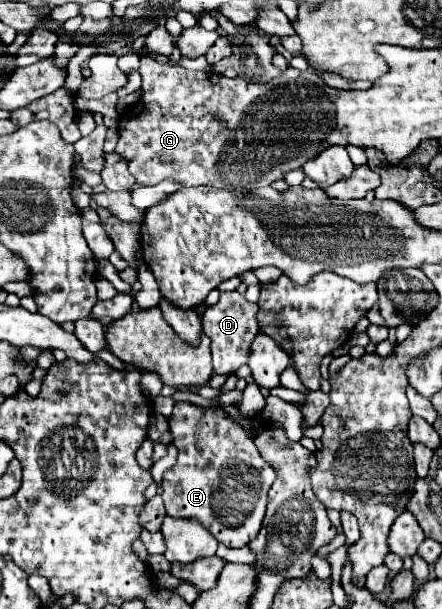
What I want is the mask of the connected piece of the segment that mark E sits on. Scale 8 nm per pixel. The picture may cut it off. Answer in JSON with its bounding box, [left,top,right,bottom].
[162,401,276,547]

